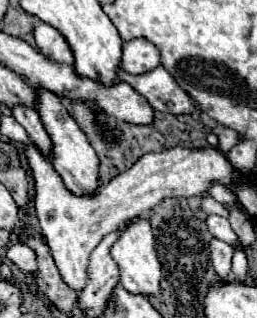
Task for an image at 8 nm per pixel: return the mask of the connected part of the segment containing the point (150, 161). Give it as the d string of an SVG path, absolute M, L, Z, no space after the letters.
M35 144L27 146L27 158L35 176L35 212L43 230L45 244L51 250L63 282L77 292L81 292L87 284L89 254L105 234L119 230L133 218L149 216L151 208L165 198L199 196L207 192L209 182L215 180L231 188L239 178L225 154L221 154L217 148L207 146L203 150L187 150L177 146L157 154L145 154L145 158L137 160L129 170L125 170L125 174L119 174L109 184L101 184L97 194L77 198L65 190L61 176L53 170L51 162L37 150Z

